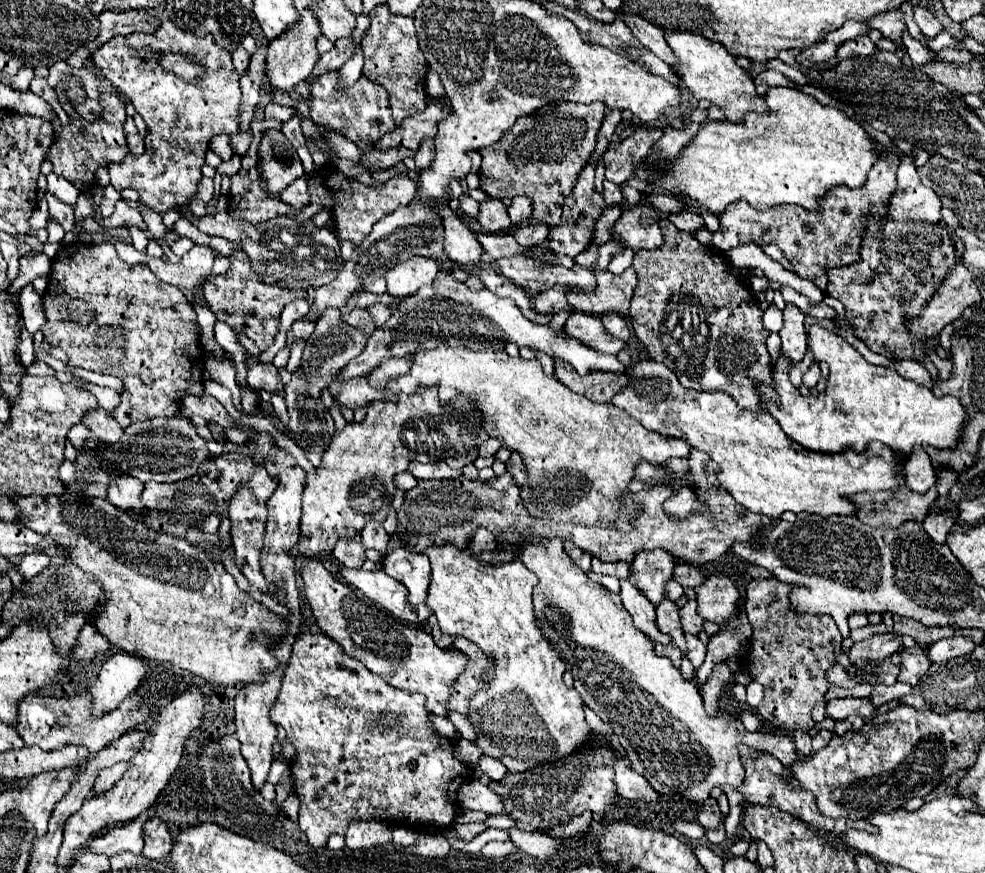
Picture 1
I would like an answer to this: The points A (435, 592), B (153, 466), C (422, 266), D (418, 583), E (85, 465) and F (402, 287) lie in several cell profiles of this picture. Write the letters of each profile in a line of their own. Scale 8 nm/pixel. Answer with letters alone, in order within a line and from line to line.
A
B E
C F
D

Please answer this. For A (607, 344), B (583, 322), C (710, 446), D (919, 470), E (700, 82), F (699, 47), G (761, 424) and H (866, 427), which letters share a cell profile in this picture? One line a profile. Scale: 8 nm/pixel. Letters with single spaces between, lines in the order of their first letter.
A B
C G
D
E F
H

